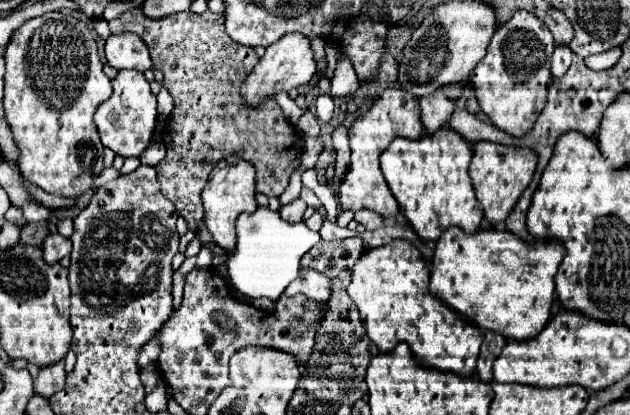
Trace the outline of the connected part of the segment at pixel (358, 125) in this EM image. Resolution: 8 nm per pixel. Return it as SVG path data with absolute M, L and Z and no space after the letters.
M387 87L381 97L373 101L373 105L353 121L349 129L351 139L351 163L349 169L341 181L339 187L339 203L341 209L359 211L359 209L371 209L379 213L381 217L397 217L401 213L397 199L393 197L389 185L383 179L383 173L379 169L379 155L387 145L393 141L393 137L421 137L423 125L419 121L419 107L415 105L415 97L407 93L401 87Z

